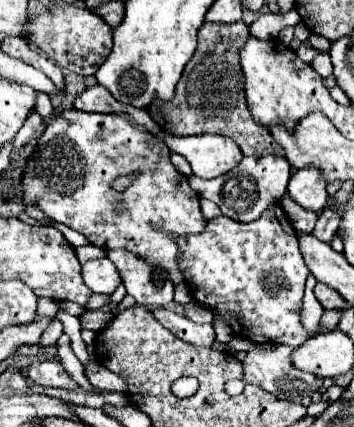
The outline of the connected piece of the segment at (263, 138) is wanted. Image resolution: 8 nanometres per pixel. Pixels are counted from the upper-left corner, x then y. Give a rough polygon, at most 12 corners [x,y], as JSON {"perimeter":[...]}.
{"perimeter":[[204,23],[174,99],[172,135],[222,133],[244,155],[284,155],[252,119],[238,49],[248,25]]}

